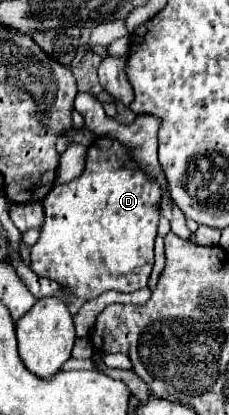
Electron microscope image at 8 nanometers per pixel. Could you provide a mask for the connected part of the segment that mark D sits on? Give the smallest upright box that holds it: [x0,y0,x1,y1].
[30,138,162,300]

